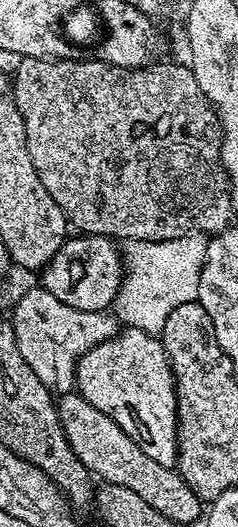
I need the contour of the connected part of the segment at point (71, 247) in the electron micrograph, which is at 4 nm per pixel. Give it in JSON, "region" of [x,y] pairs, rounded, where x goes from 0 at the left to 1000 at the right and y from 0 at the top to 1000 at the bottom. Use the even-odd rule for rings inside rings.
{"region":[[[294,448],[277,454],[185,510],[168,512],[168,546],[214,552],[214,560],[231,560],[248,575],[332,583],[332,590],[445,592],[492,565],[508,543],[513,474],[471,450],[324,448],[340,450]]]}

